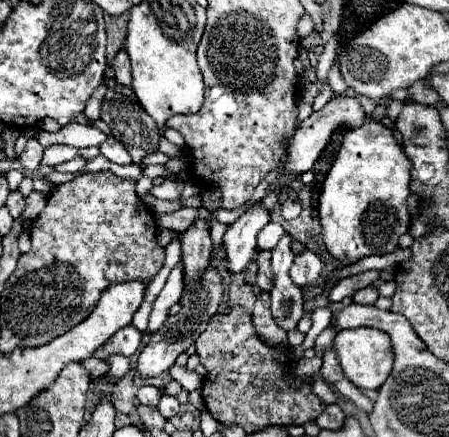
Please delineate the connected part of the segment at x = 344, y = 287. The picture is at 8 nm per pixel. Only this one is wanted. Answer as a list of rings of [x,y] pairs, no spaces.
[[[370,269],[370,271],[364,271],[364,273],[360,273],[360,275],[352,275],[352,277],[346,277],[346,279],[342,279],[332,291],[330,291],[330,301],[334,301],[334,303],[338,303],[338,301],[342,301],[344,297],[352,297],[358,289],[362,289],[362,287],[366,287],[366,285],[370,285],[376,277],[380,277],[380,271],[374,271],[374,269]]]

